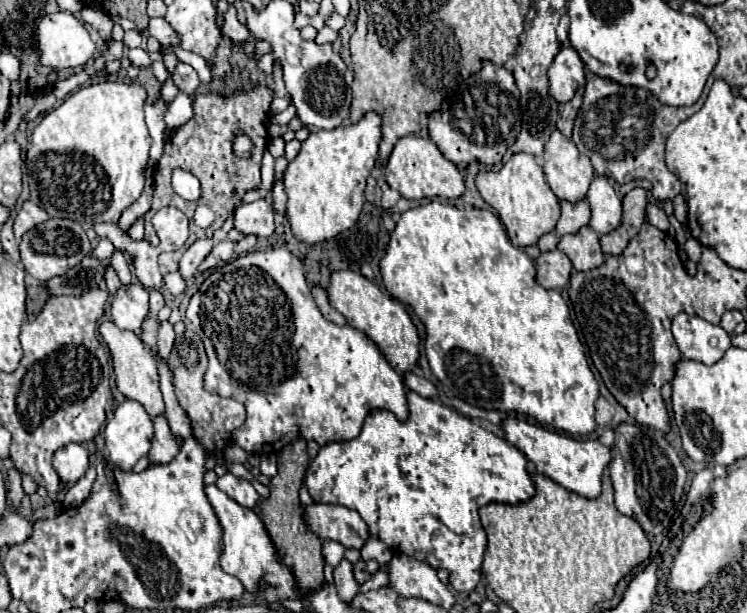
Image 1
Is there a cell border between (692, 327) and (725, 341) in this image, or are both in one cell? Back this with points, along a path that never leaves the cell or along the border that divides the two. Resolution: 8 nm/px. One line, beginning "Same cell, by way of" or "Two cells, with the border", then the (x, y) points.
Same cell, by way of (723, 339)

